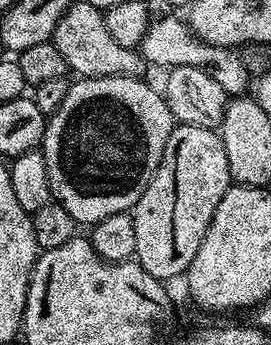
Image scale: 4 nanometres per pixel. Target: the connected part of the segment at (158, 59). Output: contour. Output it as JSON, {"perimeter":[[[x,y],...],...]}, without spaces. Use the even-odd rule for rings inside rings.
{"perimeter":[[[157,16],[146,31],[146,39],[142,39],[139,52],[149,66],[189,65],[206,71],[206,75],[210,75],[210,79],[215,79],[221,85],[222,91],[228,93],[229,98],[242,97],[249,92],[250,75],[246,71],[246,63],[242,63],[240,49],[206,43],[188,28],[187,20],[180,18],[179,21],[176,17]]]}

